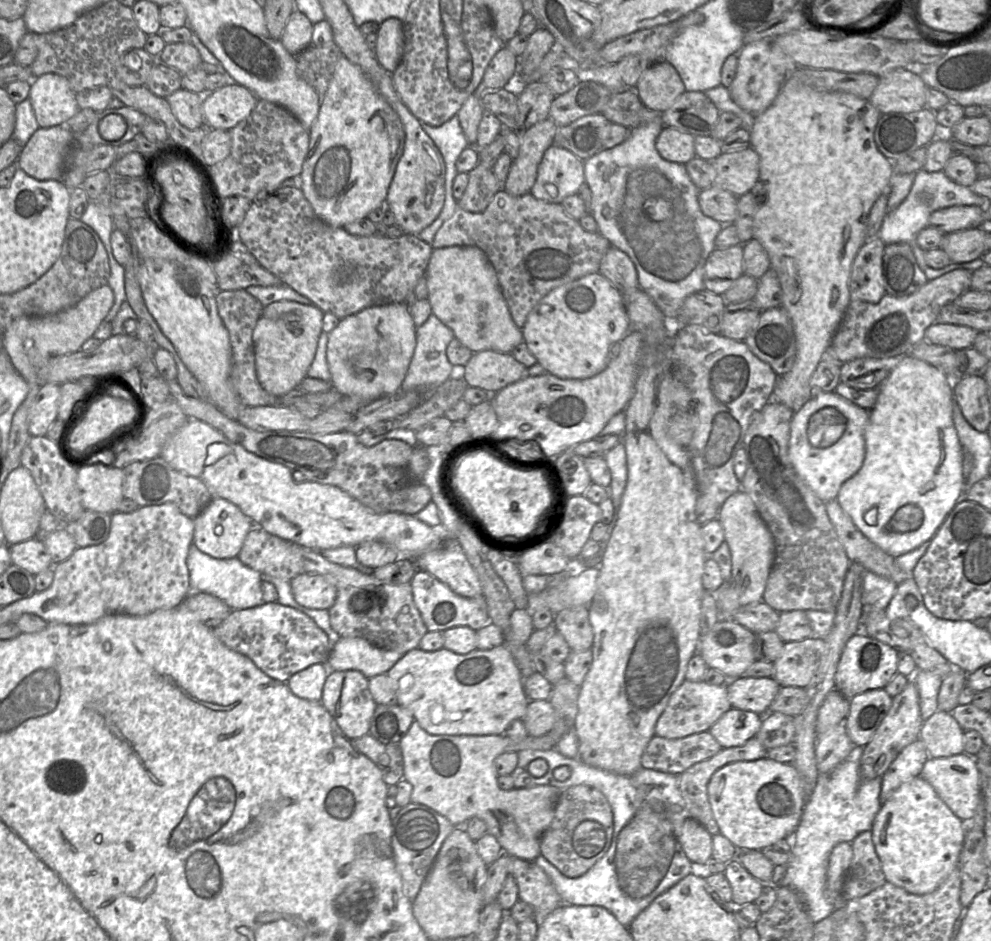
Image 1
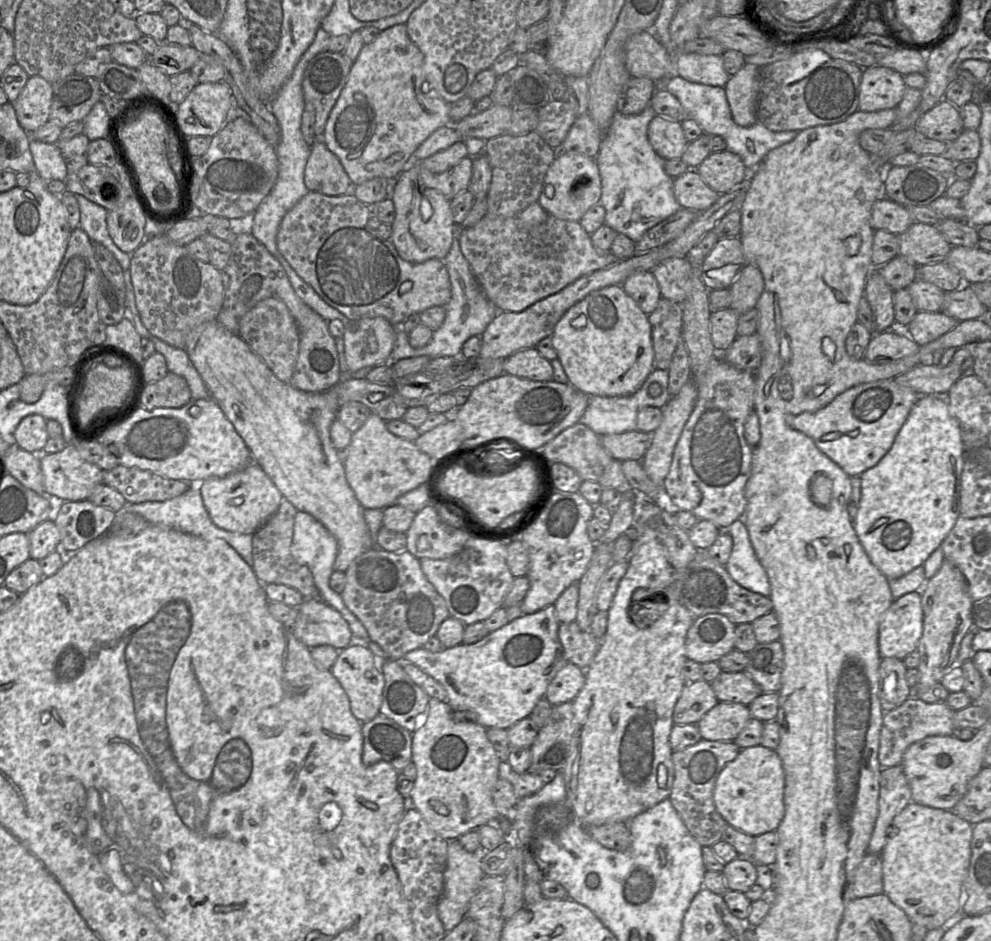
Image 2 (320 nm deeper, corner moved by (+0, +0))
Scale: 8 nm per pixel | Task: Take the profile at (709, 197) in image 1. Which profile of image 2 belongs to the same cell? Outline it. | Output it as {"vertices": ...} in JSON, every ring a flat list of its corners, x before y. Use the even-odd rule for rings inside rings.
{"vertices":[[689,169,674,178,673,185,674,195,678,203,683,208,697,213,709,209,720,196,702,179,697,170]]}

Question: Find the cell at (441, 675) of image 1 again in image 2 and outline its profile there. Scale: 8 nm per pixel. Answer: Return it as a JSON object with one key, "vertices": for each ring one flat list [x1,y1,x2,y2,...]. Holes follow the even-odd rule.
{"vertices":[[550,605,533,614,522,615,474,644,460,644,440,652,431,652,420,647,406,653,404,658,442,685,447,694,448,705,457,714,486,729,508,730,530,716,537,702,544,698,547,687,557,672,567,664,558,638,559,625,555,607]]}

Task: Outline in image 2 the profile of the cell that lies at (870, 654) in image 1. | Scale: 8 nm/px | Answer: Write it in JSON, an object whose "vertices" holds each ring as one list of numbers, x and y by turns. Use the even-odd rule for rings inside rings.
{"vertices":[[921,591,895,599,881,617,879,652,881,658,904,659,917,649,923,633,924,613]]}

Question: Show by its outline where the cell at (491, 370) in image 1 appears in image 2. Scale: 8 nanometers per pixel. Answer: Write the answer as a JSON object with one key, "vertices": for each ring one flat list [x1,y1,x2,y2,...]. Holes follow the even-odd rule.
{"vertices":[[534,348,523,349,504,359,503,372,533,381,553,380,551,361]]}

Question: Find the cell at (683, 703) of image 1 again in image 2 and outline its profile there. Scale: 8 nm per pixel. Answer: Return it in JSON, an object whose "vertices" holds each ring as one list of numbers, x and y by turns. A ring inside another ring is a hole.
{"vertices":[[702,679,687,683,674,706,673,723,697,724,717,703,710,683]]}

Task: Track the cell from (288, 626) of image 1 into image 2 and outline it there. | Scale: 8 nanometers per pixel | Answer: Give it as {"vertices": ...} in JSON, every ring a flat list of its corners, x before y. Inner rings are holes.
{"vertices":[[305,599,298,607,295,623,288,627,309,648,330,645,337,650,349,646,352,632,347,621,321,599]]}

